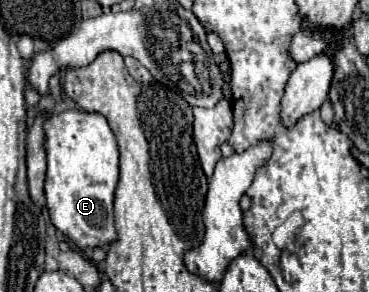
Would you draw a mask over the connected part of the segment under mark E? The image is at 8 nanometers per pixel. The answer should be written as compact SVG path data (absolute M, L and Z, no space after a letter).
M67 110L45 122L47 178L45 196L51 222L79 250L109 246L117 240L113 220L113 192L119 180L119 152L115 136L101 114Z

